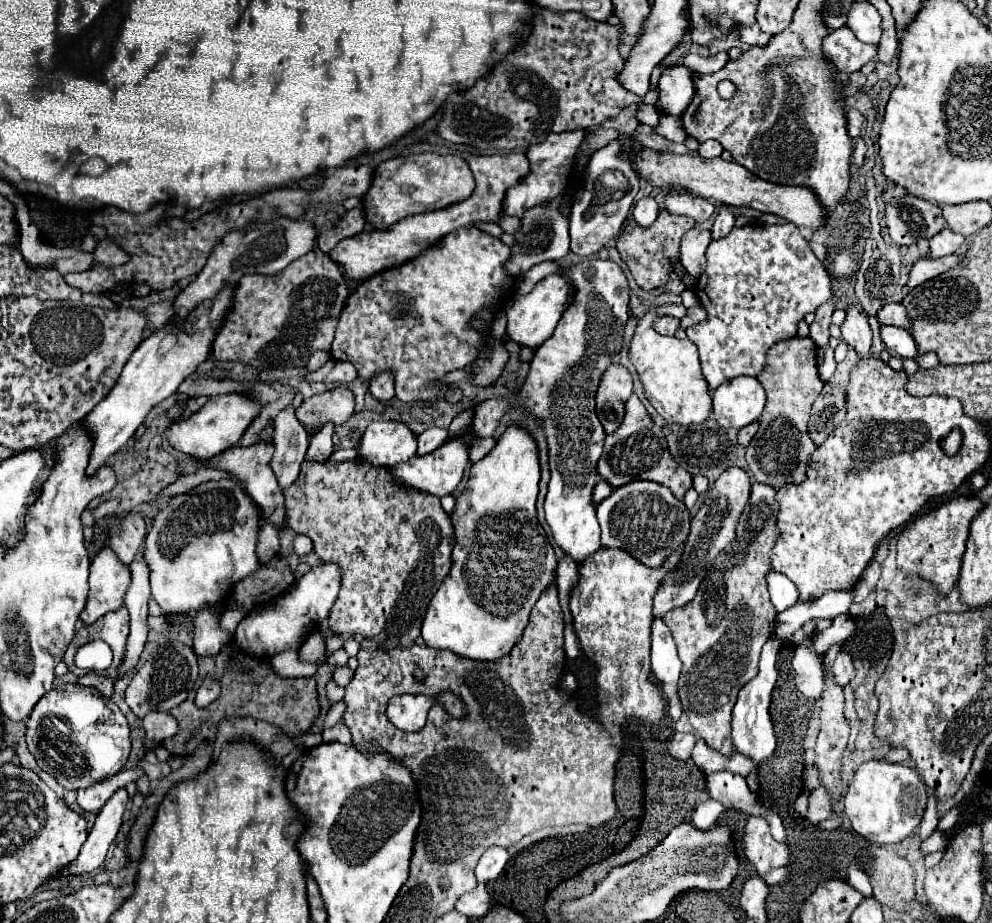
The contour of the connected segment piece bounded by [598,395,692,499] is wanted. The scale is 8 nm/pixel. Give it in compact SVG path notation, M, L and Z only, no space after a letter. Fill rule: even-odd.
M632 395L626 401L624 419L620 427L606 437L604 449L606 453L602 453L602 457L598 459L598 477L604 479L612 489L628 485L630 481L636 479L646 479L666 485L674 493L674 497L682 499L684 493L692 487L692 475L674 461L674 457L666 447L666 437L662 429L654 425L654 421L650 419L650 415L646 413L644 405L636 395Z

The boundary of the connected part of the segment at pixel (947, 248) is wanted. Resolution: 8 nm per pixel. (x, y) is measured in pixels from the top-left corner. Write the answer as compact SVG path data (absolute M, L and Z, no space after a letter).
M944 227L942 233L936 233L932 239L930 239L930 253L932 257L944 257L944 255L952 255L956 251L960 251L962 243L966 239L958 233L954 233L952 229Z

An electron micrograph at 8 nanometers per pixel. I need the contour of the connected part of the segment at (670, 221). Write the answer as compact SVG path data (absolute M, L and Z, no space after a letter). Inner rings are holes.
M666 209L660 211L654 225L650 225L646 229L636 225L636 221L632 217L628 217L622 233L616 239L616 249L622 257L622 261L628 265L632 277L644 291L658 289L666 283L668 275L672 273L672 265L678 261L678 255L680 255L680 239L694 225L696 225L694 219L690 219L686 215L672 215Z

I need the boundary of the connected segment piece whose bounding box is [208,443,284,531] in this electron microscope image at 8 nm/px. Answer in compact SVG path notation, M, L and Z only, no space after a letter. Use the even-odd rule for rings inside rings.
M256 443L252 447L232 447L232 449L224 451L222 455L216 455L214 459L210 459L208 467L230 471L236 475L238 481L244 481L248 485L250 499L260 509L262 521L272 523L278 531L282 531L284 529L284 497L282 497L282 489L278 493L278 481L268 465L272 459L272 453L274 453L274 445L270 445L270 443Z

